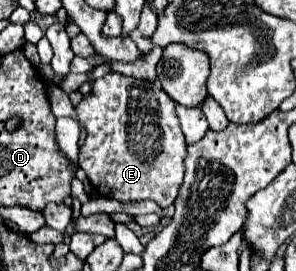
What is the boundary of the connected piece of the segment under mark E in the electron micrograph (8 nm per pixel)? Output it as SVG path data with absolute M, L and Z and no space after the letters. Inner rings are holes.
M109 71L105 77L93 81L91 93L83 95L83 101L75 107L75 111L87 133L79 149L79 167L87 173L87 179L99 191L99 195L119 201L153 199L161 207L173 205L179 185L183 183L183 157L187 143L175 115L175 103L163 89L151 81Z

